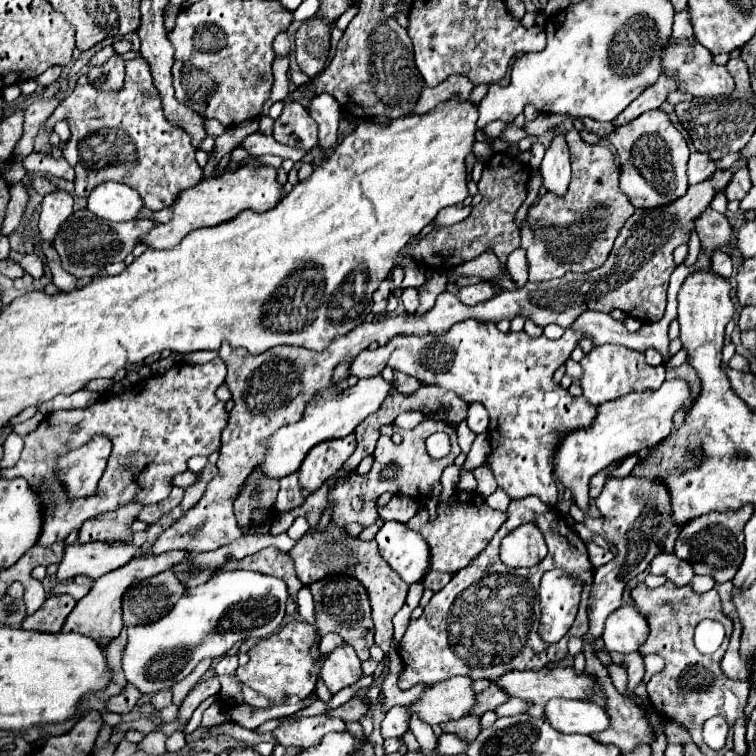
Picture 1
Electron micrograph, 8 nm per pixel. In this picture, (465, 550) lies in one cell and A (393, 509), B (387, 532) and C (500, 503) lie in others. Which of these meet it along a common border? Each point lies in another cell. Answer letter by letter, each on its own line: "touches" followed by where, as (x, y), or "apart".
A: touches (414, 515)
B: touches (425, 540)
C: touches (492, 507)

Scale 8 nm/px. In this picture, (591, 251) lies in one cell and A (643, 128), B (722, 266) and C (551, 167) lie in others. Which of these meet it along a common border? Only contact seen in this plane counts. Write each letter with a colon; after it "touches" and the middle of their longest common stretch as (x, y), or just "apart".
A: touches (622, 191)
B: apart
C: touches (571, 171)

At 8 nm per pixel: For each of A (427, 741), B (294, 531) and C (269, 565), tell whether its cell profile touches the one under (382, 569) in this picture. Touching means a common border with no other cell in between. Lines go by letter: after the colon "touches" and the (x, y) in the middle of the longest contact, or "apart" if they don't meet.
A: apart
B: touches (304, 535)
C: touches (295, 569)

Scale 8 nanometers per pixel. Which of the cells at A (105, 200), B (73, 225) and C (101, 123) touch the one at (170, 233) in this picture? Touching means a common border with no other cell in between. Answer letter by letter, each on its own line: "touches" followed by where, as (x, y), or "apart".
A: apart
B: touches (146, 233)
C: touches (185, 189)

